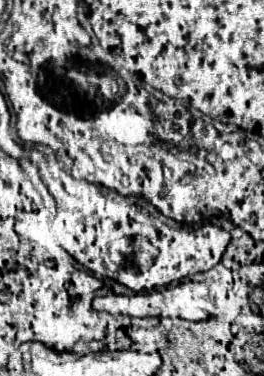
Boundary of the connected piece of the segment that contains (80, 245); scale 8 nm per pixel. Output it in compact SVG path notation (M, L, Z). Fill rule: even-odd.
M36 155L34 165L50 189L50 195L56 199L58 213L52 225L54 237L96 277L114 279L132 291L150 291L212 269L226 251L230 235L222 227L204 225L200 229L182 229L148 215L144 209L134 205L130 197L102 187L92 187L82 193L82 197L72 197L66 193L64 185L52 177L40 155Z

